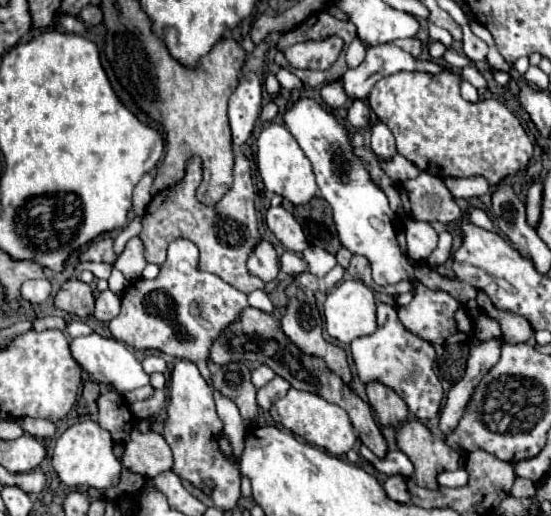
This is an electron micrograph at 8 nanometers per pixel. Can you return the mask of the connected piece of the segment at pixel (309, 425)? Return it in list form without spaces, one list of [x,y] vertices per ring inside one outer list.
[[[290,388],[284,398],[276,400],[272,404],[270,414],[272,414],[272,418],[278,424],[282,424],[292,434],[304,438],[310,444],[316,444],[320,448],[326,448],[328,452],[332,452],[336,456],[344,456],[346,452],[350,452],[352,446],[354,446],[354,442],[358,440],[356,438],[356,432],[354,432],[354,428],[350,424],[348,414],[340,406],[330,404],[330,402],[322,400],[320,396],[310,394],[310,392],[302,392],[302,390]]]

